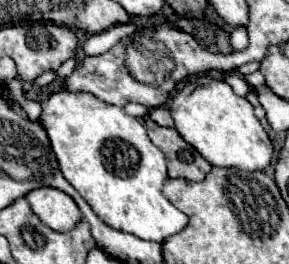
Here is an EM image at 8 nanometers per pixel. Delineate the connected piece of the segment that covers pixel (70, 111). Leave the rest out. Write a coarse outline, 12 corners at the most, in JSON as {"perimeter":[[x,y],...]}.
{"perimeter":[[88,92],[42,100],[64,178],[108,226],[188,224],[146,126]]}

